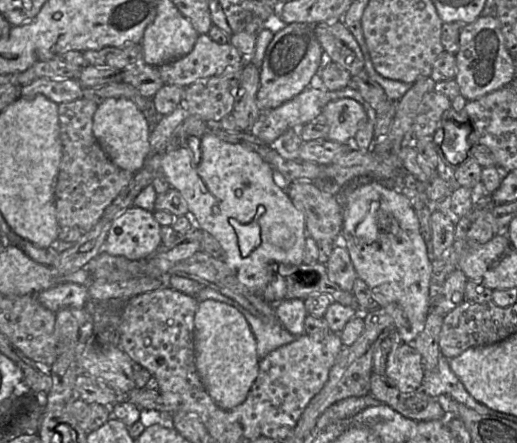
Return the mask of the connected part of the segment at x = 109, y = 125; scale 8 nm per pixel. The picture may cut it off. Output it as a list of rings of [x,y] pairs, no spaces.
[[[123,97],[106,99],[98,105],[93,117],[93,134],[107,157],[117,167],[132,173],[136,173],[145,165],[150,150],[150,132],[148,117],[134,102]]]

